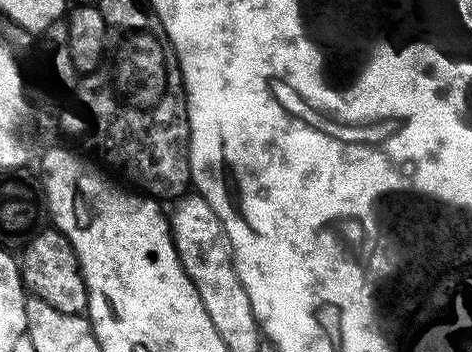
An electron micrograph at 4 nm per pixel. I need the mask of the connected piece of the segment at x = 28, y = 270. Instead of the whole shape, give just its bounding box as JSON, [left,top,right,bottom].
[20,227,88,314]

